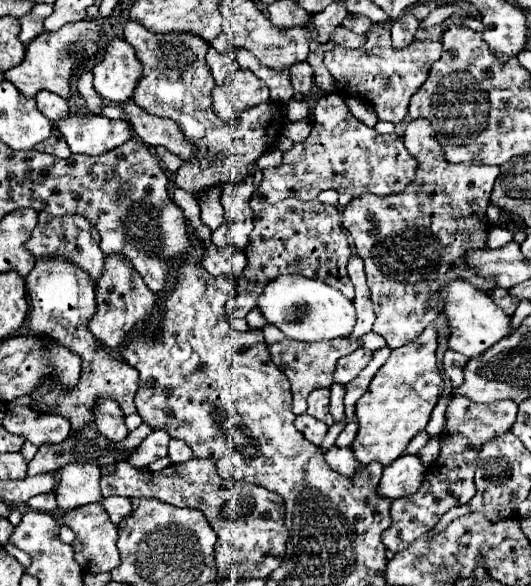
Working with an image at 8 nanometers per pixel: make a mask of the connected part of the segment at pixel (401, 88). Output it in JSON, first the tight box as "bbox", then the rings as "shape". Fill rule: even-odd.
{"bbox":[324,22,442,124],"shape":[[[380,22],[366,32],[364,46],[346,48],[336,44],[334,48],[330,48],[324,54],[324,66],[332,74],[338,94],[354,96],[370,104],[378,120],[402,124],[402,120],[408,116],[408,102],[412,94],[424,84],[430,66],[440,58],[440,54],[442,54],[440,42],[412,40],[412,44],[408,44],[406,48],[394,48],[390,38],[390,24]]]}

